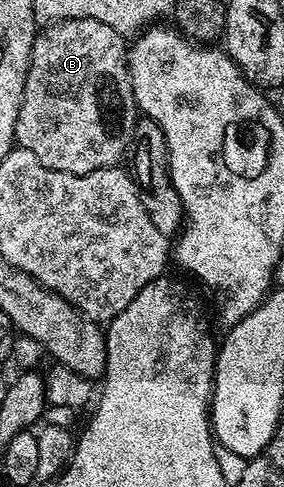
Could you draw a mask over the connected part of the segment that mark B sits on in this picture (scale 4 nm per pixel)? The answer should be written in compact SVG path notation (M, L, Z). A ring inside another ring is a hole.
M62 19L43 26L34 36L24 97L16 117L17 146L36 153L48 169L83 175L96 169L119 166L122 154L131 150L140 112L132 93L127 40L112 25L95 19Z

